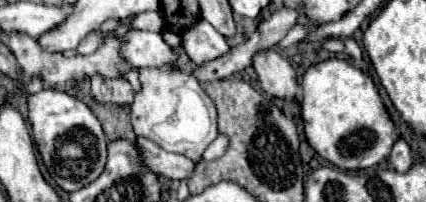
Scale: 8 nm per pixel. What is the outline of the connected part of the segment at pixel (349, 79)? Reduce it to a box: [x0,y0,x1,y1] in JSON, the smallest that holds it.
[301,59,399,171]

